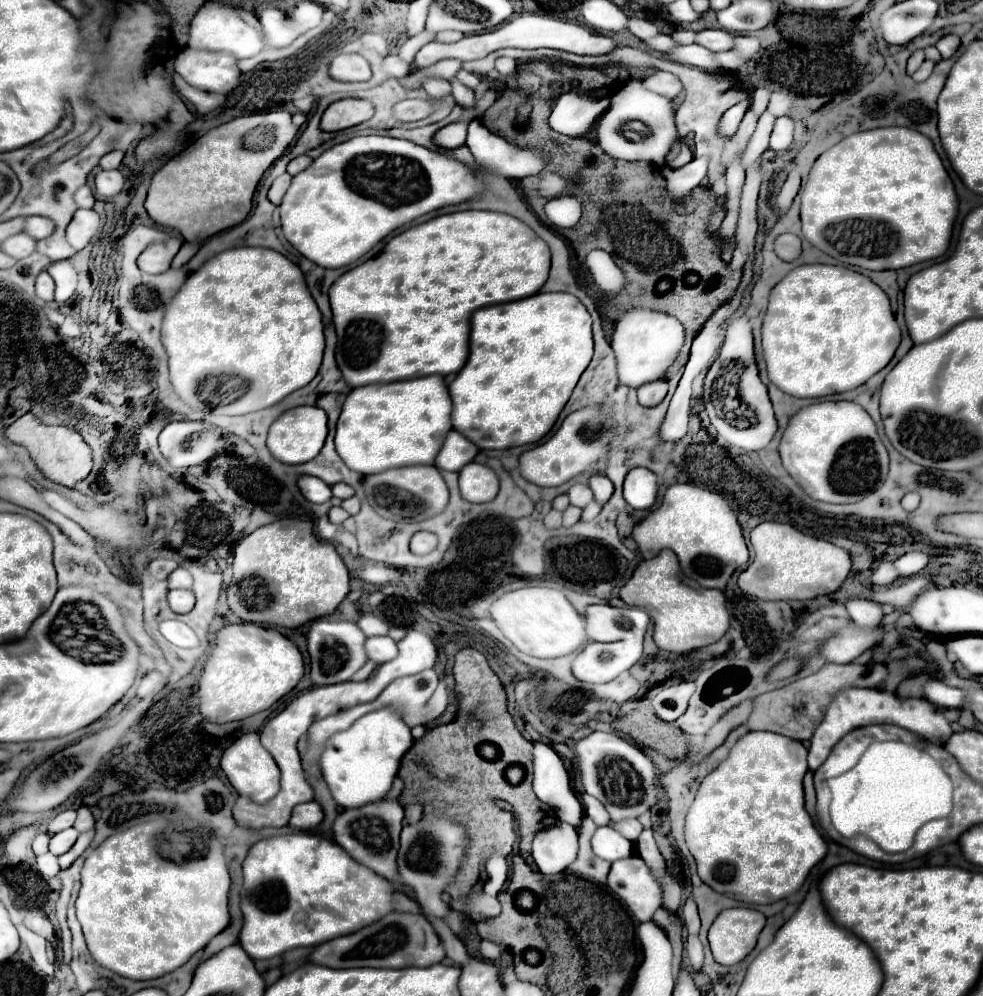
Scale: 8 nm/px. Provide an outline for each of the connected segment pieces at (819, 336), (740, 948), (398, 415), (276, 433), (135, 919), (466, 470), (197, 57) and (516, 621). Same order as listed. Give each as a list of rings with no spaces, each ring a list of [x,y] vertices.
[[[806,264],[794,268],[774,286],[762,336],[768,378],[790,396],[820,398],[858,388],[876,372],[880,372],[892,360],[900,344],[900,326],[894,320],[886,292],[864,274],[852,272],[844,266]]]
[[[730,908],[720,912],[708,930],[708,942],[718,964],[730,966],[744,960],[756,946],[766,918],[752,908]]]
[[[424,376],[352,390],[336,428],[336,452],[344,464],[364,476],[390,468],[434,464],[444,436],[452,430],[450,396],[442,376]]]
[[[298,406],[284,412],[268,432],[266,446],[272,456],[284,464],[300,464],[312,460],[324,446],[326,440],[326,414],[316,406]]]
[[[136,824],[106,838],[86,858],[82,868],[82,888],[76,900],[76,916],[82,924],[86,944],[100,966],[132,980],[150,980],[186,964],[230,924],[228,892],[230,872],[222,844],[214,842],[206,856],[190,860],[188,864],[172,864],[158,856],[152,832]]]
[[[466,464],[460,470],[460,494],[468,502],[490,502],[498,494],[498,476],[486,464]]]
[[[182,48],[174,60],[174,70],[198,90],[228,94],[240,84],[240,68],[236,62],[226,52]]]
[[[522,588],[508,592],[492,604],[490,614],[502,634],[518,650],[536,658],[568,656],[572,652],[578,652],[588,642],[586,618],[578,614],[570,600],[564,596],[564,592],[556,588]]]

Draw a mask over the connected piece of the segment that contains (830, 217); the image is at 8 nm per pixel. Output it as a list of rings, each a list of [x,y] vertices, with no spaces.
[[[874,128],[844,138],[814,162],[802,190],[804,238],[838,262],[866,270],[898,270],[940,258],[950,246],[956,216],[958,196],[932,140],[912,128]]]

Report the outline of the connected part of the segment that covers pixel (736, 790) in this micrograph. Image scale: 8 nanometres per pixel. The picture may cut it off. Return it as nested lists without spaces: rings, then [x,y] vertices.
[[[748,732],[732,746],[728,758],[702,780],[686,816],[686,844],[704,884],[744,904],[772,904],[802,888],[810,870],[828,850],[804,810],[802,778],[806,772],[806,748],[798,740],[774,732]]]

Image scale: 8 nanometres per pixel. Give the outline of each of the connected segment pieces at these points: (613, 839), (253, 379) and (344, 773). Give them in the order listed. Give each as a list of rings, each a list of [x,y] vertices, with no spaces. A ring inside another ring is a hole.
[[[602,826],[596,830],[592,838],[592,848],[594,854],[608,860],[616,862],[620,858],[628,858],[634,852],[634,844],[626,840],[620,832],[616,832],[612,826]]]
[[[242,246],[216,254],[184,282],[168,304],[162,324],[162,342],[168,352],[170,382],[176,394],[186,402],[198,394],[198,386],[208,376],[234,374],[250,382],[246,396],[236,400],[236,414],[230,414],[238,416],[240,412],[248,414],[278,404],[316,376],[324,354],[324,324],[296,264],[276,250]]]
[[[394,706],[368,712],[348,730],[336,732],[336,736],[326,742],[326,750],[320,756],[320,770],[336,804],[342,808],[358,808],[382,800],[392,786],[400,758],[412,742],[414,738],[410,728],[404,724],[400,710]]]

